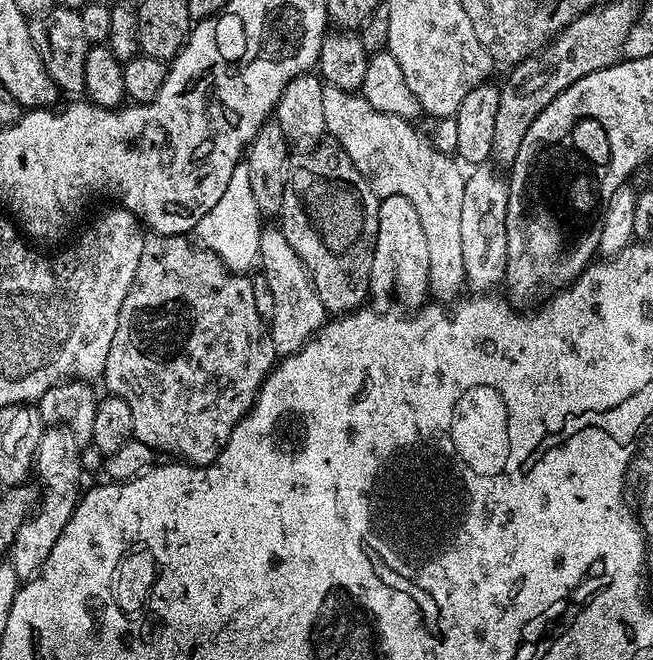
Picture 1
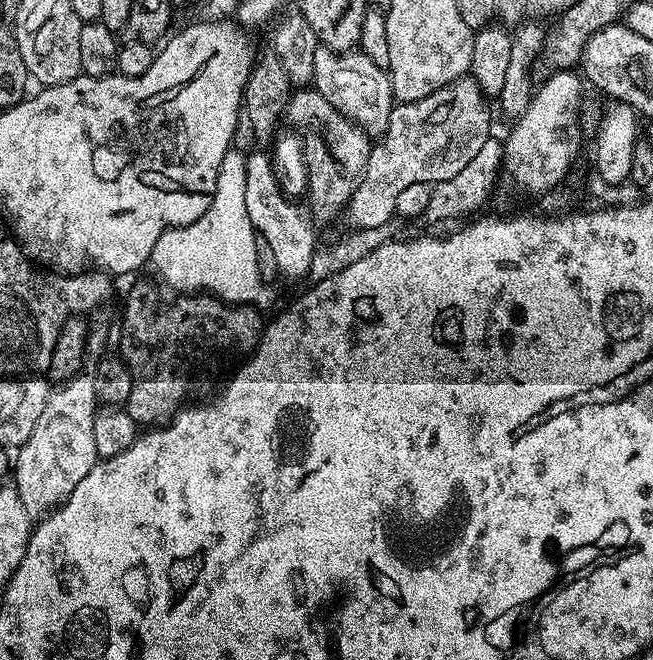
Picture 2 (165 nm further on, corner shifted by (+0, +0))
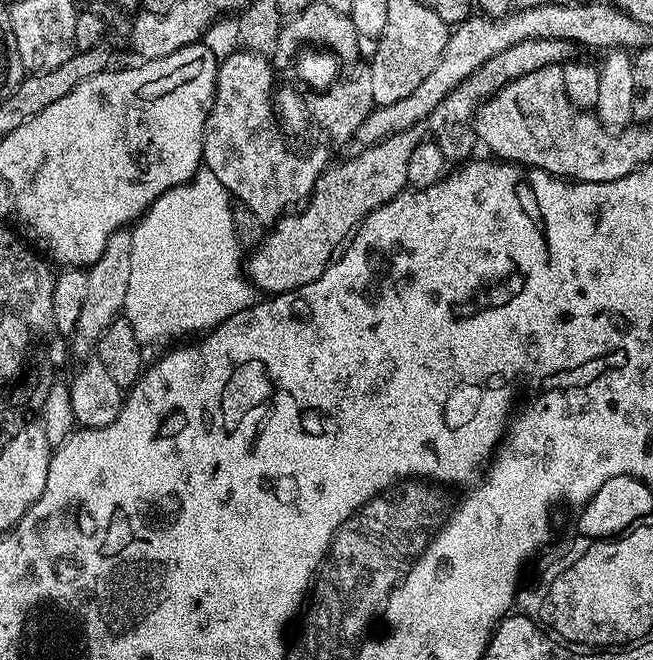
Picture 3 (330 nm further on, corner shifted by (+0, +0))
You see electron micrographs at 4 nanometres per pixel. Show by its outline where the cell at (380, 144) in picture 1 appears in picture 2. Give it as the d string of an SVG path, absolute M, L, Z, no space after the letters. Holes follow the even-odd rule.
M323 46L314 54L314 74L312 84L334 110L338 110L347 120L353 120L370 138L383 136L390 122L394 107L391 78L385 69L378 67L366 54L359 50L335 52Z

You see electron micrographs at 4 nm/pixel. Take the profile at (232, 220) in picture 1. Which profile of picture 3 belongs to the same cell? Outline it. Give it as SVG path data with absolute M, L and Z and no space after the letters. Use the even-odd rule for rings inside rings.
M202 166L192 176L191 180L163 192L163 194L144 211L143 216L135 221L134 227L131 229L130 286L126 290L126 302L124 303L122 316L123 319L130 322L141 346L156 344L159 340L164 340L170 336L184 336L187 332L196 332L195 334L207 333L209 330L218 327L226 318L230 318L234 314L238 314L247 308L251 308L253 304L257 303L257 289L253 288L252 281L248 279L245 269L242 267L242 256L240 260L242 249L236 237L236 231L234 230L234 218L232 217L233 207L234 200L228 188L222 182L218 182L218 177L214 175L214 170Z

